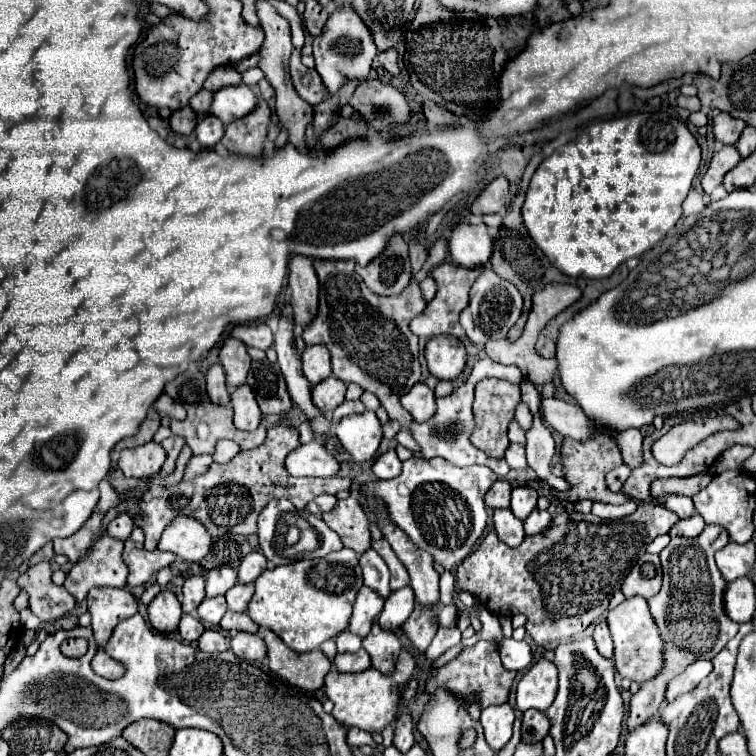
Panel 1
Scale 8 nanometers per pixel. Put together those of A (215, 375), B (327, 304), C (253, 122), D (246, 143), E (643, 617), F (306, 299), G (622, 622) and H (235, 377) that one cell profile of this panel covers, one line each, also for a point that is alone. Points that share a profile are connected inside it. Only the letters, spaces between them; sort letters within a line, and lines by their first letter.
A
B
C D
E G
F
H

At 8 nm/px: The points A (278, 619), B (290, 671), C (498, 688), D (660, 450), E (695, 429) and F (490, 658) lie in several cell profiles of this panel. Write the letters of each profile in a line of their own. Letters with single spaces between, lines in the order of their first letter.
A
B
C F
D E

